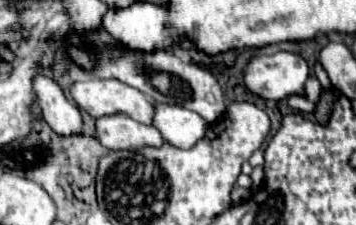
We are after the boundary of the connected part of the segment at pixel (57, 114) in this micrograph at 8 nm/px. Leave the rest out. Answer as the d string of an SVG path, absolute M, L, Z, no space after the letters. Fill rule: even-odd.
M40 74L34 80L34 90L42 106L44 122L58 136L78 136L84 132L84 120L82 120L80 108L66 100L60 86L50 76Z

